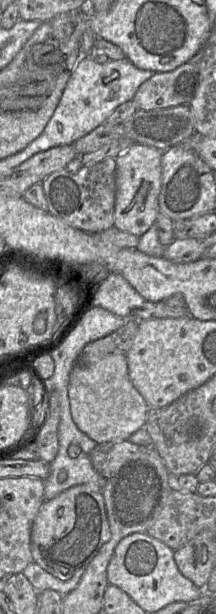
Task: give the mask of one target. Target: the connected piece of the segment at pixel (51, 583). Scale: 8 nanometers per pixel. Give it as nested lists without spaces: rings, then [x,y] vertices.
[[[33,561],[23,570],[23,574],[37,592],[50,589],[64,596],[76,588],[84,571],[85,568],[80,568],[74,573],[71,579],[63,581],[46,572]]]

